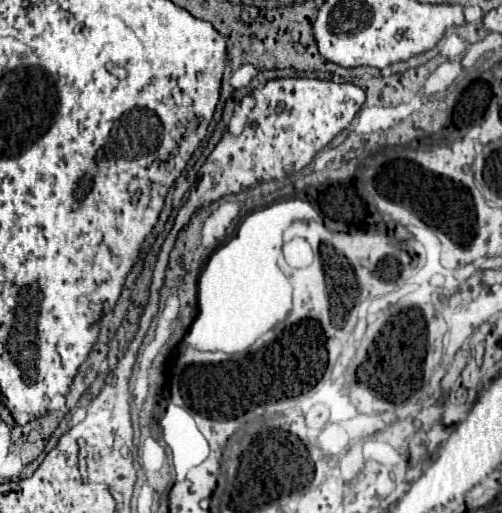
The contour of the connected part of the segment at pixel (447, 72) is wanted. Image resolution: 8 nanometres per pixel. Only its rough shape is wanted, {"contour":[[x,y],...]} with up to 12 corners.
{"contour":[[460,63],[442,65],[424,83],[422,95],[446,91],[462,71]]}

